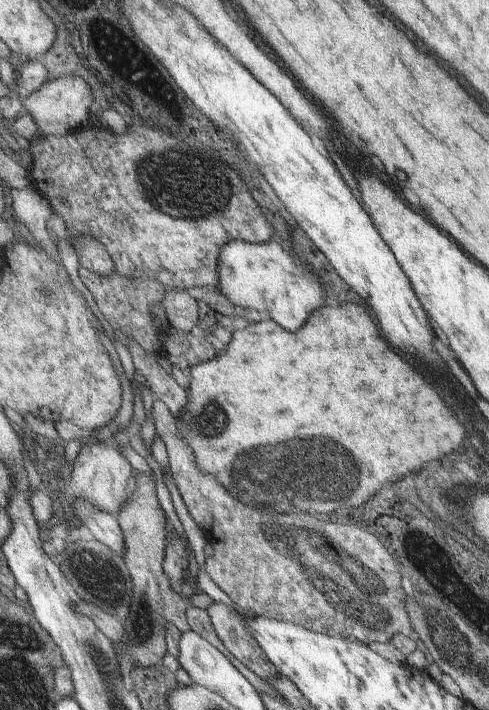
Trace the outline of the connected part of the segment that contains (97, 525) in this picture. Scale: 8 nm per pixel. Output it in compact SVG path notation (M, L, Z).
M78 498L76 512L78 512L78 518L82 520L82 524L90 529L96 539L104 542L119 554L124 555L128 552L118 515L112 514L108 510L100 510L98 506L94 506L92 502L88 502L84 498Z

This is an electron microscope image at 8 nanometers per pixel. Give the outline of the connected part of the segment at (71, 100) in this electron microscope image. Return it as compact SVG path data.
M74 74L60 76L48 81L36 93L29 94L24 100L27 110L36 118L43 135L66 136L82 126L90 125L90 113L94 110L94 96L92 88L86 84L84 78Z

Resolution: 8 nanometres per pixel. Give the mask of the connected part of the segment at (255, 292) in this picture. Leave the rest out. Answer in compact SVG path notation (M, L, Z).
M236 240L236 242L230 242L224 248L222 260L220 260L221 292L224 292L236 306L254 308L259 312L264 312L269 319L276 320L284 328L296 332L302 328L302 324L306 322L310 312L314 312L322 304L324 296L322 296L322 286L320 286L318 278L314 278L313 272L306 270L306 268L310 268L309 265L304 266L302 262L298 262L297 260L300 261L300 258L297 254L293 252L291 256L281 243L275 240L264 242Z

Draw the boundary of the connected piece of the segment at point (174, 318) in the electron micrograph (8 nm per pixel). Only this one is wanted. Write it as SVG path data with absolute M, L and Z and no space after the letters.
M180 288L168 290L163 305L176 333L182 335L198 331L198 324L201 323L199 300L192 298L187 290Z

